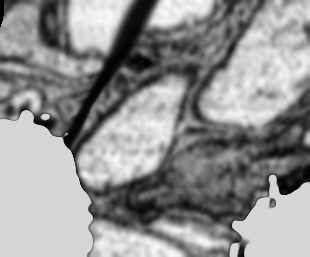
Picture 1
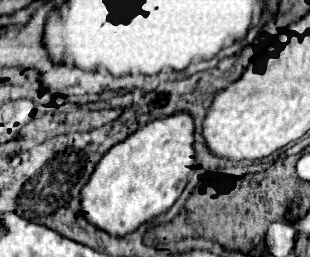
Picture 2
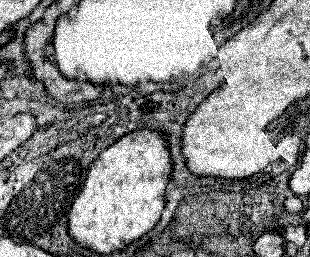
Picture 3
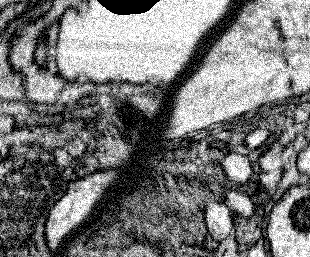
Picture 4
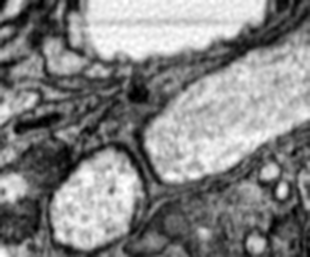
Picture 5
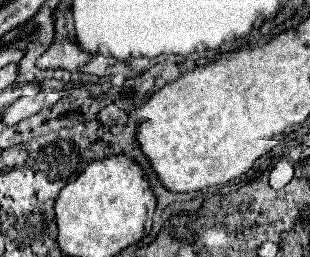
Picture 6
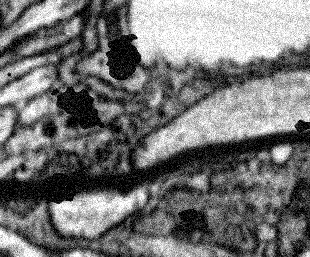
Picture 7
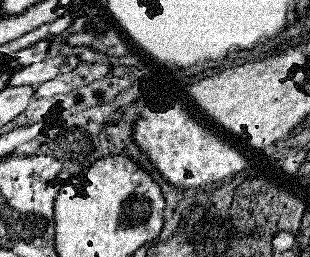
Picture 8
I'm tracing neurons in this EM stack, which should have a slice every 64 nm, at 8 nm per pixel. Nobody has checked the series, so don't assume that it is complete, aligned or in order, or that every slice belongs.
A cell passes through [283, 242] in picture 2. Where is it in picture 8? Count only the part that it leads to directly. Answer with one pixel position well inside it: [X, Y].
[282, 242]

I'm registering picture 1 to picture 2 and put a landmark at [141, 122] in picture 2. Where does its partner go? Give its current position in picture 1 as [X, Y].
[124, 89]

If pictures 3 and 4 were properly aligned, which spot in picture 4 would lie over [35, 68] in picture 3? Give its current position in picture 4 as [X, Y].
[8, 72]

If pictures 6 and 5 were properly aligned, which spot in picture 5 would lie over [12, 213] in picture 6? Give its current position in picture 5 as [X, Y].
[0, 212]

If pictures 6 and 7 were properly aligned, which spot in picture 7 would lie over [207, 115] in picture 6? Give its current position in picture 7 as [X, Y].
[238, 133]

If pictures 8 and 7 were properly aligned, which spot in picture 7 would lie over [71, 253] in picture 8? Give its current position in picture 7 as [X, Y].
[60, 228]

